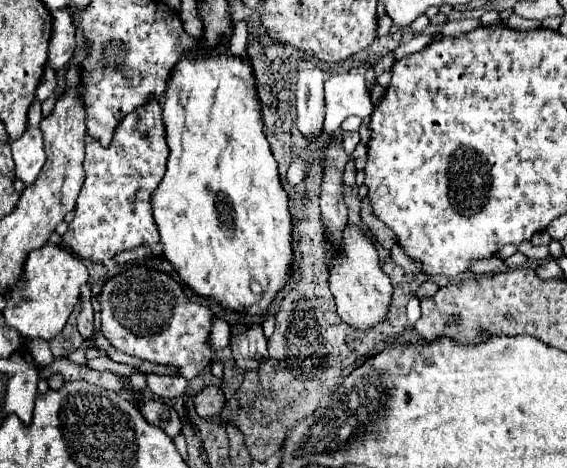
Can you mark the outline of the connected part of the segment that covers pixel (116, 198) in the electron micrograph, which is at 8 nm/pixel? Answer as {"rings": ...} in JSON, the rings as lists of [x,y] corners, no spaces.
{"rings":[[[151,100],[141,110],[135,110],[133,114],[125,116],[123,122],[115,130],[115,136],[113,136],[109,148],[101,148],[101,144],[93,138],[85,140],[85,148],[87,148],[87,154],[85,154],[83,166],[85,166],[87,178],[85,178],[85,184],[77,198],[75,218],[63,236],[65,246],[81,260],[91,260],[91,262],[103,262],[123,250],[129,250],[129,248],[135,248],[141,244],[149,244],[151,248],[157,248],[159,230],[157,230],[157,224],[153,218],[153,210],[151,210],[151,194],[159,186],[161,178],[165,176],[165,164],[167,164],[167,156],[169,156],[169,146],[165,140],[165,126],[163,126],[159,102]]]}

